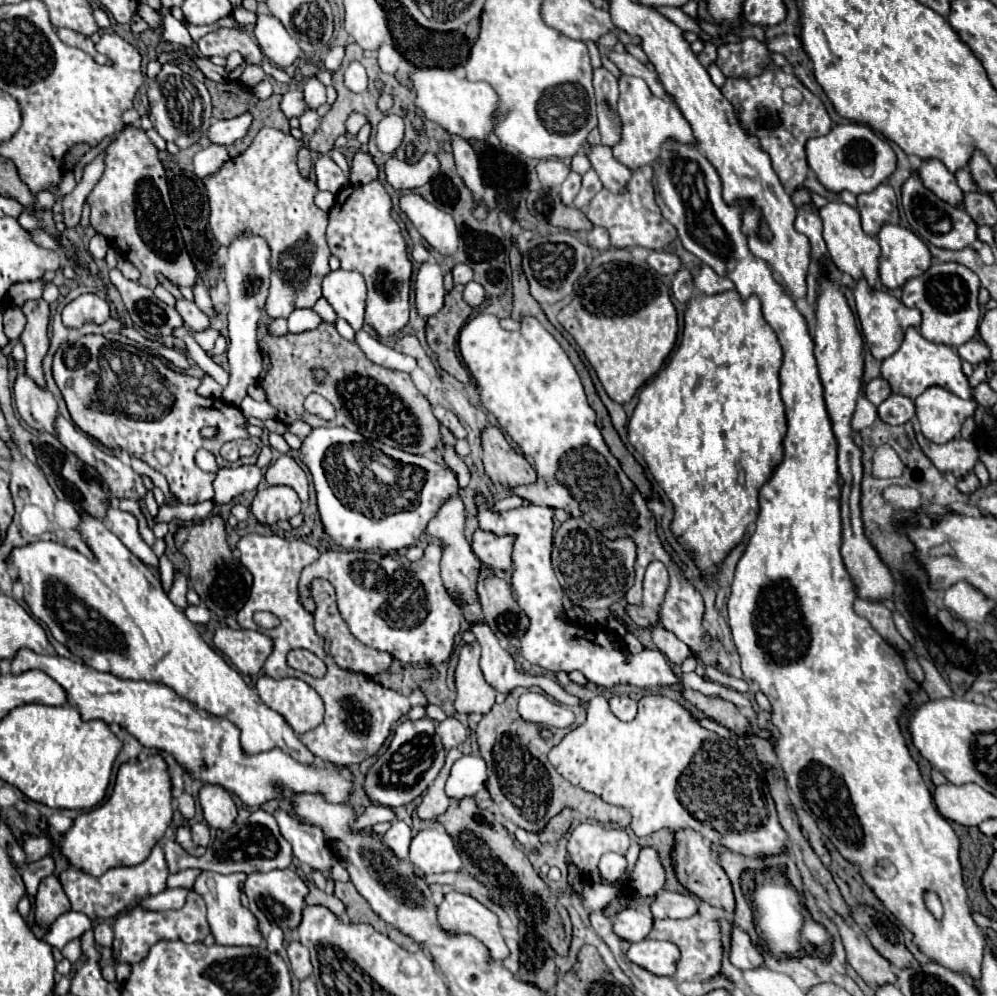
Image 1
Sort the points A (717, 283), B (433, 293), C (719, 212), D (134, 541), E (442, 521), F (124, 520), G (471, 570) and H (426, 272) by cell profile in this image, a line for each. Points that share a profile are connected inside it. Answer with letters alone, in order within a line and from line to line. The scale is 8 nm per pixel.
A
B H
C
D F
E G

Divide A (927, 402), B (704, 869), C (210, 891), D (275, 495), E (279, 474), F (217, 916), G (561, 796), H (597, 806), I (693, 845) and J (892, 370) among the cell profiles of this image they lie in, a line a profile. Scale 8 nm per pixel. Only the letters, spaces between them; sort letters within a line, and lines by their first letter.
A
B I
C F
D
E
G H
J

